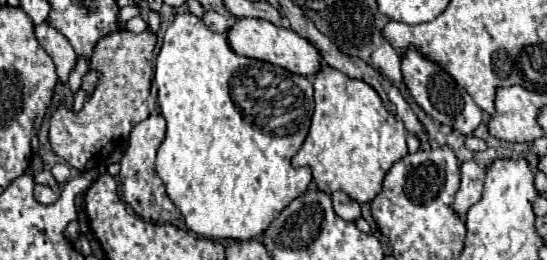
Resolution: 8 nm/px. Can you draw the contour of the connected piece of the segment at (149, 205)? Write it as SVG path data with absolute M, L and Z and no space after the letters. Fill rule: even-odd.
M150 114L144 122L136 124L130 140L128 140L128 150L122 156L122 170L120 170L120 184L122 184L122 194L124 200L134 208L138 216L150 222L168 222L168 224L180 224L180 210L174 206L174 202L168 198L164 182L154 170L154 156L158 146L162 144L166 136L166 120L160 114Z

